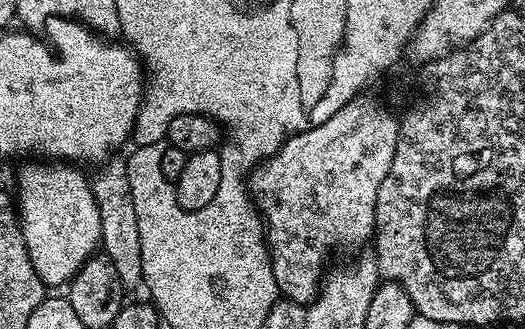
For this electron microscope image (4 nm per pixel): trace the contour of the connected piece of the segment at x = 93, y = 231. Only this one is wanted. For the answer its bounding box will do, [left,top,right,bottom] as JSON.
[18,161,100,288]

